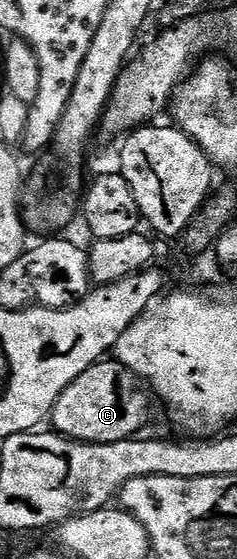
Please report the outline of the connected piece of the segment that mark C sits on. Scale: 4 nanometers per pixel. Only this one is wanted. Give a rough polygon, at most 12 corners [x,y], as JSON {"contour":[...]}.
{"contour":[[117,360],[60,392],[48,422],[107,446],[149,424],[151,395]]}

